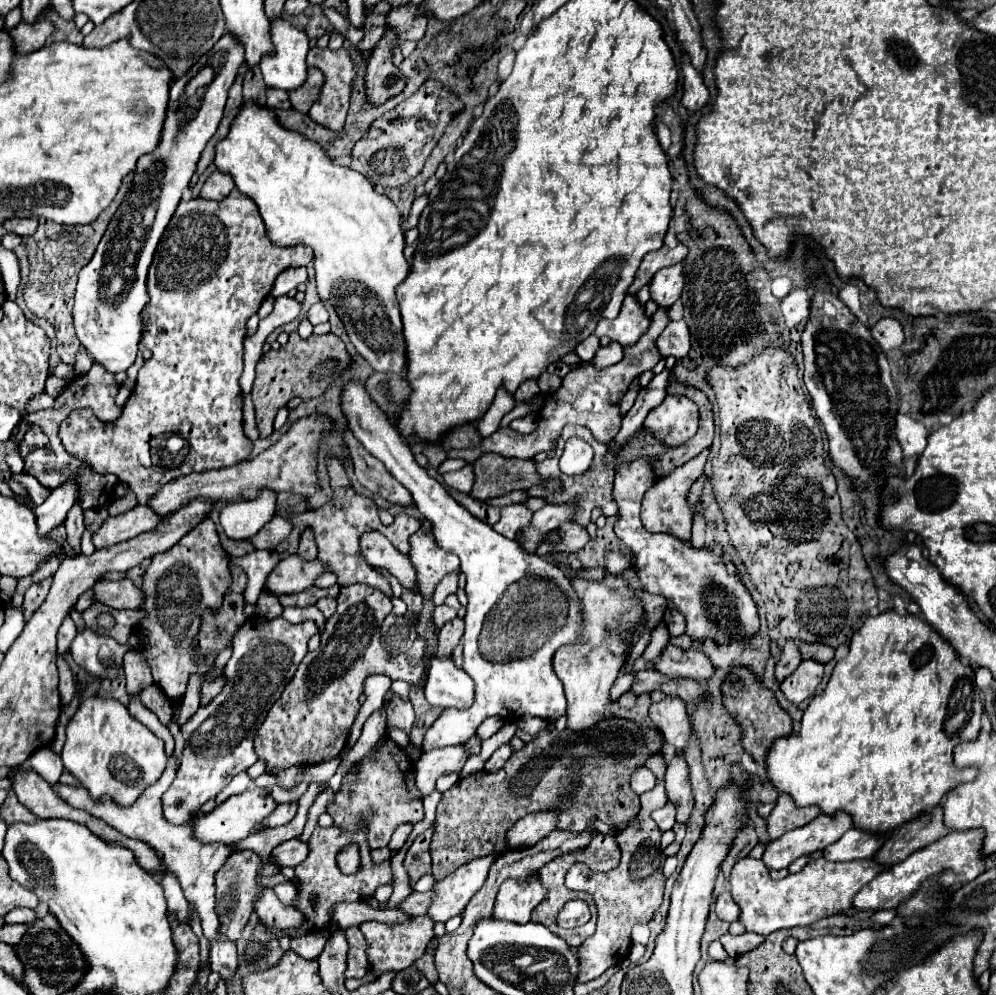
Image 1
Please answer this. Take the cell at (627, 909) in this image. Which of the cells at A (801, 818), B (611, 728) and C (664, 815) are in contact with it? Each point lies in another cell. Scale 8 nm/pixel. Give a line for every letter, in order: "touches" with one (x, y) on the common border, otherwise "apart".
A: apart
B: touches (635, 816)
C: touches (653, 818)

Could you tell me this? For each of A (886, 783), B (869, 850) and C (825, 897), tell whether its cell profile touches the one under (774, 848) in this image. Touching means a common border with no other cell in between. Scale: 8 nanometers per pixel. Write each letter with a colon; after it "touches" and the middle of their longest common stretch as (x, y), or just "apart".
A: touches (837, 812)
B: touches (838, 839)
C: touches (764, 865)

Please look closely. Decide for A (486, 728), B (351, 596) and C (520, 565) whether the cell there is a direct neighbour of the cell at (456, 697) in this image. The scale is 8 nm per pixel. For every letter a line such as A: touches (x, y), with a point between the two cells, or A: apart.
A: apart
B: touches (426, 675)
C: touches (473, 689)

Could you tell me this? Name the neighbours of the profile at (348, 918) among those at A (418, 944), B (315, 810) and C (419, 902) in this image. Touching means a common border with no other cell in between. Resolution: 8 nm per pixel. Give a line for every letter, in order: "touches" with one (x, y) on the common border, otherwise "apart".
A: touches (385, 922)
B: apart
C: touches (403, 911)

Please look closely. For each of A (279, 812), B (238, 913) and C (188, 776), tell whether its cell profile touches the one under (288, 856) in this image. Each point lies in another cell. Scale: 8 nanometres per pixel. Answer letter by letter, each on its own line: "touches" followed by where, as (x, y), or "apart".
A: apart
B: touches (275, 864)
C: apart

